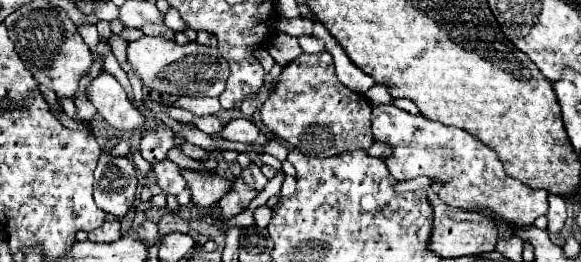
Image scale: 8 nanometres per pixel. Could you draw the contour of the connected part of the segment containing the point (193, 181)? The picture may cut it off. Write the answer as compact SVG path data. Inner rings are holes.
M181 170L181 172L191 190L191 200L199 208L215 206L219 202L219 198L231 188L231 182L217 174L195 172L195 170Z

